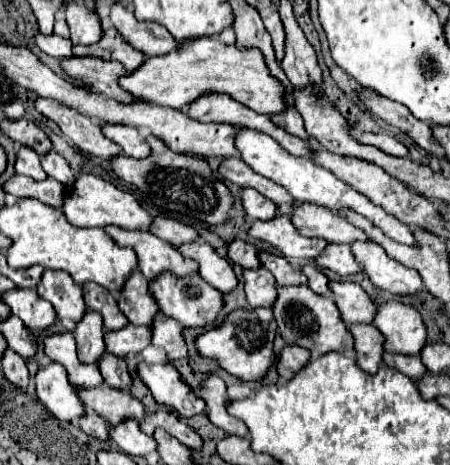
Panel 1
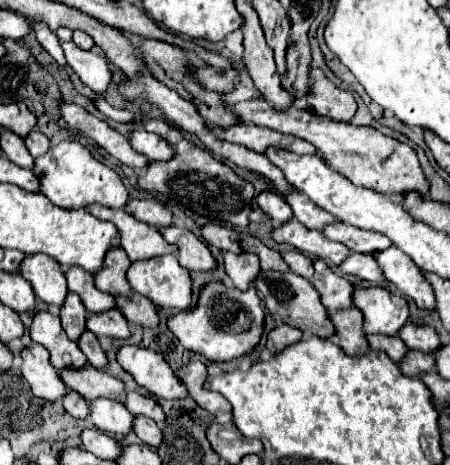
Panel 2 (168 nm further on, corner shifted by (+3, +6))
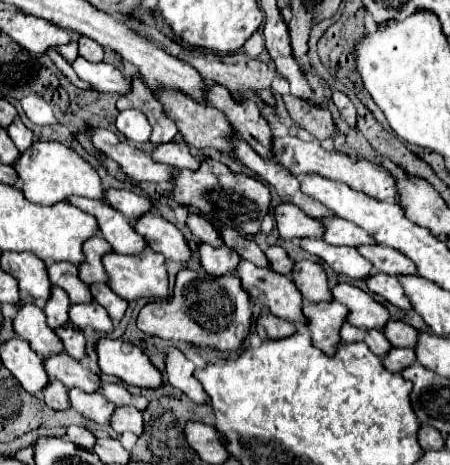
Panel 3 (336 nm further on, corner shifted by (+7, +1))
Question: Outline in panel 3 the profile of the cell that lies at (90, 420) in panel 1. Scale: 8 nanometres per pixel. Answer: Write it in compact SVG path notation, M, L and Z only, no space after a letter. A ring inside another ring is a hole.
M50 379L42 393L44 393L44 401L46 401L46 405L48 405L48 407L52 407L52 409L56 409L56 411L64 411L64 409L68 409L68 407L70 407L66 387L64 387L64 385L60 385L60 381Z

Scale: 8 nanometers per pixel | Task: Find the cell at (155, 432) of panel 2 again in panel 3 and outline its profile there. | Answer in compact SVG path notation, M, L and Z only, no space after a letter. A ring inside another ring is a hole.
M122 405L116 407L112 417L110 417L110 425L116 433L124 433L124 431L132 431L136 435L140 435L144 431L144 423L142 423L142 413L138 409L132 409L130 405Z

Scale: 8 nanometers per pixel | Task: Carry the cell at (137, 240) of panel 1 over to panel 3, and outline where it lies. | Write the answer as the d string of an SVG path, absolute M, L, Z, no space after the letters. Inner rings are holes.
M68 197L68 203L96 217L100 233L110 243L112 251L122 255L136 255L142 253L142 249L146 249L144 237L140 237L132 229L132 223L128 223L122 213L116 213L116 209L112 209L104 199Z

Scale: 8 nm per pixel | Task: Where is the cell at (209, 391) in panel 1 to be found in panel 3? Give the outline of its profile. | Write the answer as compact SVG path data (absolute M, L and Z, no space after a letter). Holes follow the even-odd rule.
M166 347L166 375L168 375L168 383L176 389L180 389L182 393L186 393L192 401L196 403L206 403L208 395L204 393L202 385L194 379L192 371L194 371L194 363L188 361L184 357L184 353L178 347Z

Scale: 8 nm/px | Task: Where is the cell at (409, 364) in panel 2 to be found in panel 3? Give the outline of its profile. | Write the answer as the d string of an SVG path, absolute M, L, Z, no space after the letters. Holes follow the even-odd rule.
M392 347L382 359L384 367L392 373L400 373L402 369L410 367L414 361L416 361L414 349L400 349L400 347Z

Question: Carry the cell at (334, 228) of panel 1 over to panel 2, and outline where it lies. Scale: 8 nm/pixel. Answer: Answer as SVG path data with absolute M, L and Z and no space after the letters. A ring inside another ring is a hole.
M336 222L330 224L328 228L320 230L328 240L334 242L342 242L344 246L348 246L352 252L364 252L364 254L372 254L376 250L386 250L388 246L392 246L392 242L378 232L368 232L356 226L348 226L344 222Z

